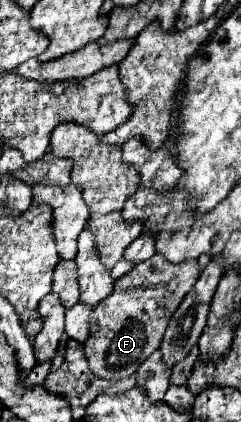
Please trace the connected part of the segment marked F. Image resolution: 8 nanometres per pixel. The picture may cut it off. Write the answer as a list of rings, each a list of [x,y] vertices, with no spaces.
[[[155,254],[137,264],[131,272],[115,280],[111,296],[101,300],[91,316],[91,336],[85,342],[89,368],[109,380],[121,380],[137,372],[137,368],[161,346],[165,328],[179,308],[185,294],[199,280],[201,268],[197,260],[171,264],[165,256]]]

